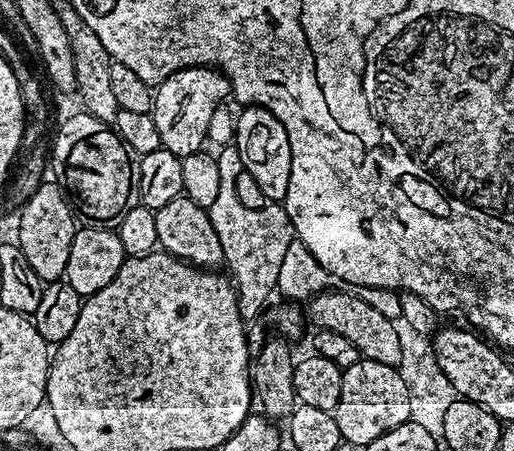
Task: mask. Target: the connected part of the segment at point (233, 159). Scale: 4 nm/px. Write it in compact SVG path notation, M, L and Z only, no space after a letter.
M237 144L217 151L215 159L219 170L219 196L207 208L209 220L220 240L222 258L230 272L231 280L238 294L237 309L245 324L250 325L260 313L263 314L266 301L277 290L278 274L287 248L296 237L291 218L283 204L268 203L260 209L247 209L241 205L236 196L236 179L244 171L243 158Z

